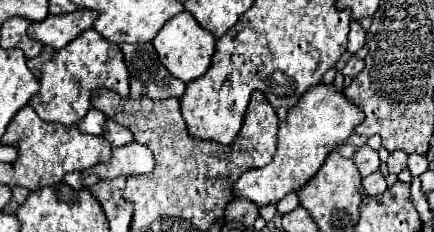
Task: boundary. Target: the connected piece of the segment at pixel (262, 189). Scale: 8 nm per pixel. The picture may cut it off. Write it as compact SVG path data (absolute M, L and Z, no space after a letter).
M321 82L315 88L309 88L301 96L301 100L287 112L287 118L279 124L277 152L271 164L259 170L247 170L247 174L243 174L233 186L233 194L249 198L259 206L277 204L291 190L299 190L301 186L305 186L307 180L311 180L311 176L315 176L315 172L321 168L327 154L339 144L345 144L355 126L359 126L363 120L365 114L361 112L361 108L349 104L343 90L337 90L335 84Z

